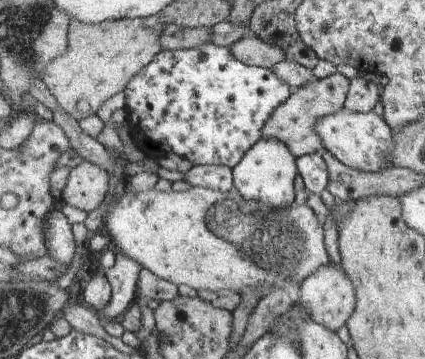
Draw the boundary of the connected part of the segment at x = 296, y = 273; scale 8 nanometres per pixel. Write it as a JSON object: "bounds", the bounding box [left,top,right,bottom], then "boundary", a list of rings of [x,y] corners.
{"bounds":[103,186,329,295],"boundary":[[[191,186],[186,191],[169,191],[161,192],[153,188],[148,191],[133,192],[130,187],[126,187],[121,198],[113,204],[113,208],[109,210],[109,214],[103,217],[103,231],[109,240],[113,241],[118,250],[128,254],[135,261],[141,263],[144,268],[147,267],[157,276],[172,282],[179,286],[185,284],[196,291],[207,289],[208,291],[230,290],[239,294],[245,294],[247,290],[255,291],[255,288],[263,288],[259,294],[266,295],[270,292],[268,287],[273,285],[273,288],[284,286],[286,279],[291,280],[298,286],[305,282],[309,275],[315,274],[321,270],[323,265],[329,265],[329,246],[325,246],[325,222],[321,222],[321,218],[317,218],[317,210],[313,210],[310,205],[289,205],[288,207],[274,208],[273,205],[264,205],[259,201],[249,200],[245,198],[235,186],[230,191],[216,191],[209,187],[193,187]]]}

